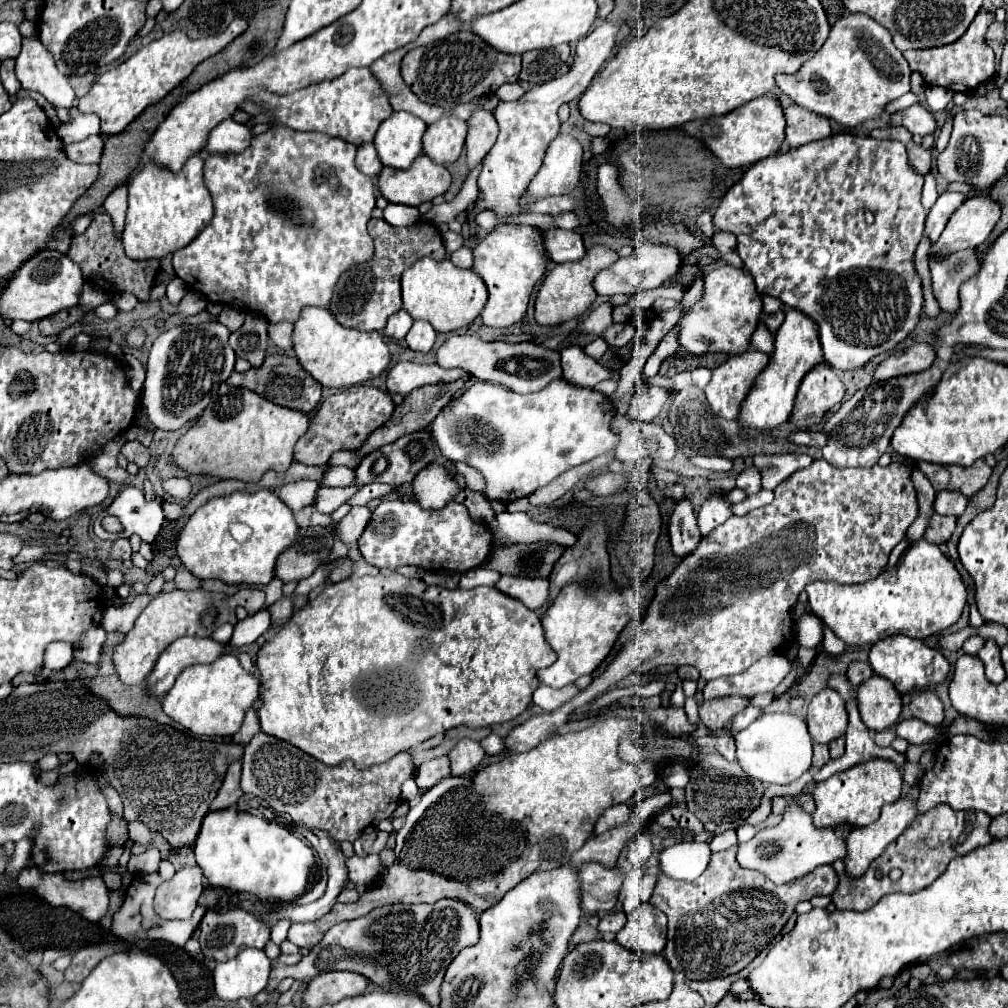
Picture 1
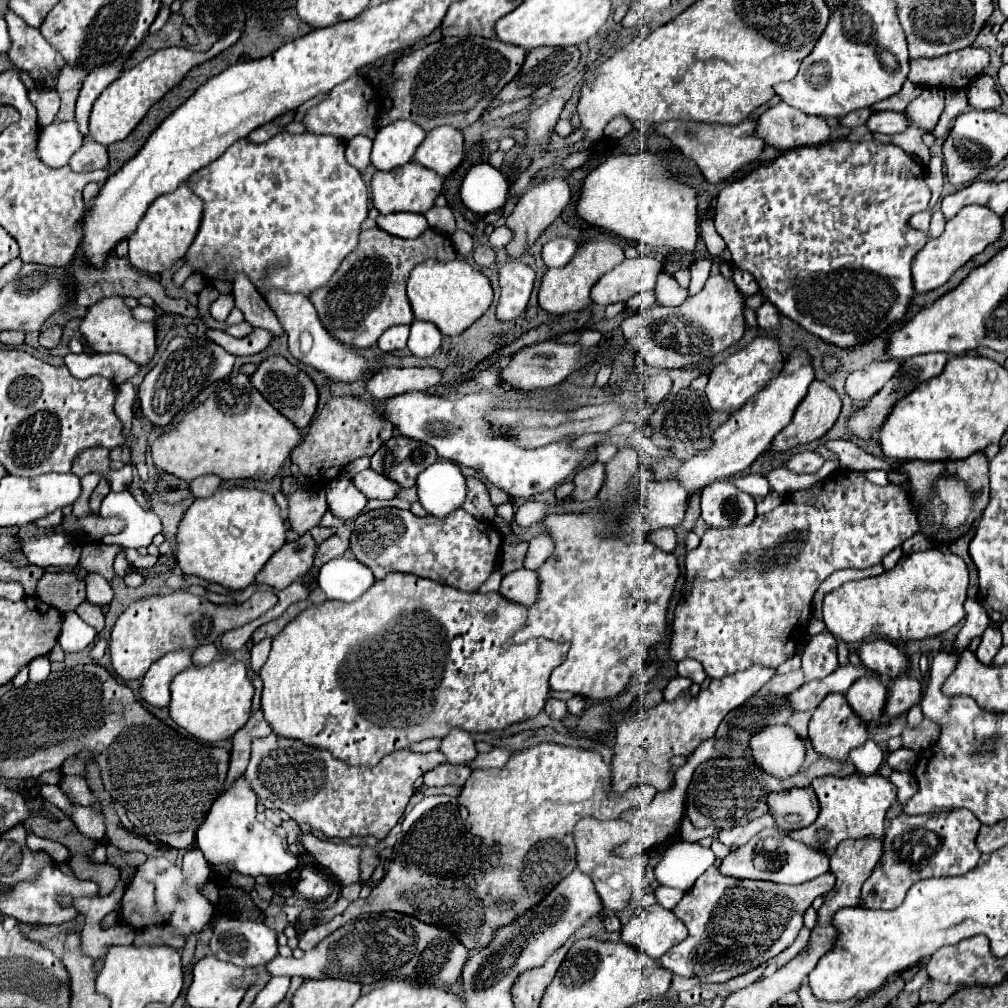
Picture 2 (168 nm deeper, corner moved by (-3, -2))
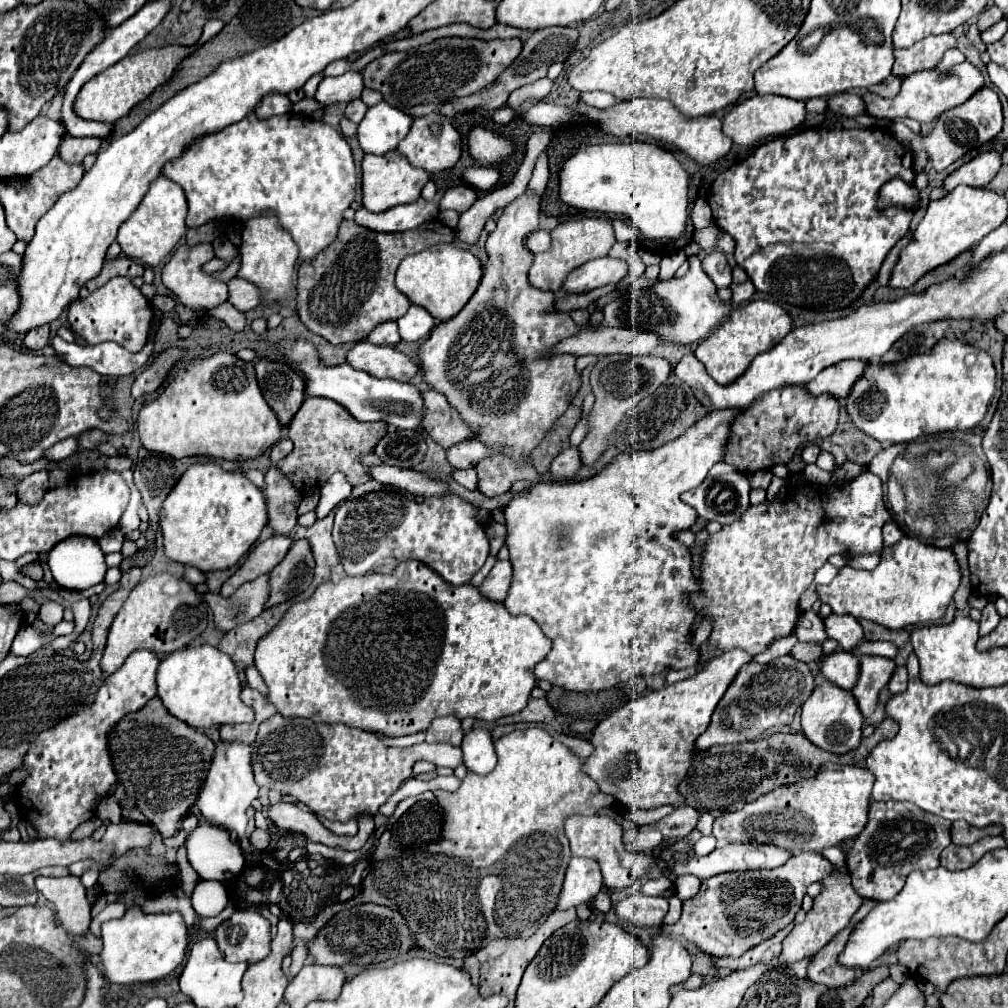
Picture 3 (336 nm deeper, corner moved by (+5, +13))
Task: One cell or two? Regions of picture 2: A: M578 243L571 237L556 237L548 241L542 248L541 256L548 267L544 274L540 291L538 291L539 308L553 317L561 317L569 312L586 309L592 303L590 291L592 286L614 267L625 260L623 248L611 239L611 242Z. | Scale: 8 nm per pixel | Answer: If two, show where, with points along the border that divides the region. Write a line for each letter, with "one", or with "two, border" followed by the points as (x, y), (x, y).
A: two, border (580, 243), (564, 265), (548, 268)

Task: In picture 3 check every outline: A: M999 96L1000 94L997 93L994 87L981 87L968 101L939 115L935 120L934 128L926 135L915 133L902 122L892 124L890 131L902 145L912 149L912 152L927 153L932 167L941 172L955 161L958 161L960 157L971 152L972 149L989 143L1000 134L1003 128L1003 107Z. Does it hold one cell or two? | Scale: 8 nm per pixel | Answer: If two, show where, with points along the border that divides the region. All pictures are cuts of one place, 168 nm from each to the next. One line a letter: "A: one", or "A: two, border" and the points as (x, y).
A: one

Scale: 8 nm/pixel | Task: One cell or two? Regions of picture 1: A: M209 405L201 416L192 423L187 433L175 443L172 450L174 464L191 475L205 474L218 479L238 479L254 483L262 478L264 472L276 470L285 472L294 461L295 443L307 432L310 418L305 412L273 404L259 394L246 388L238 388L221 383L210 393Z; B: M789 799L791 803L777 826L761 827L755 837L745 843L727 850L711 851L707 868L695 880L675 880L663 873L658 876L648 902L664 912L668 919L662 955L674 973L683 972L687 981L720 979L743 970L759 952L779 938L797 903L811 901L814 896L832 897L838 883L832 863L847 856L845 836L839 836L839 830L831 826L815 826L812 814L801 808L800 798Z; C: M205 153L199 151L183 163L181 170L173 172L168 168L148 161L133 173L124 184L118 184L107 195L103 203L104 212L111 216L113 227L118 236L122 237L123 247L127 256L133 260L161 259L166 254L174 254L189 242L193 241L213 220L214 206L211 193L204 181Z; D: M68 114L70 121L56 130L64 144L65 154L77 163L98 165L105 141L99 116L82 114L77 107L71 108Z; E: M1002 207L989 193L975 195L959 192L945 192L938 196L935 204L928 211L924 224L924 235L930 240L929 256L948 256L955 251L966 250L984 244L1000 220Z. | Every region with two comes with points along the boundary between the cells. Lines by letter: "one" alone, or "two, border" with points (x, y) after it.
A: one
B: two, border (738, 845), (737, 861), (763, 873), (775, 884), (791, 881), (819, 865), (831, 865)
C: two, border (126, 183), (127, 209), (121, 233), (122, 236)
D: two, border (101, 135), (88, 135), (83, 139), (67, 142), (64, 145)
E: two, border (968, 196), (950, 215), (946, 226), (931, 246)

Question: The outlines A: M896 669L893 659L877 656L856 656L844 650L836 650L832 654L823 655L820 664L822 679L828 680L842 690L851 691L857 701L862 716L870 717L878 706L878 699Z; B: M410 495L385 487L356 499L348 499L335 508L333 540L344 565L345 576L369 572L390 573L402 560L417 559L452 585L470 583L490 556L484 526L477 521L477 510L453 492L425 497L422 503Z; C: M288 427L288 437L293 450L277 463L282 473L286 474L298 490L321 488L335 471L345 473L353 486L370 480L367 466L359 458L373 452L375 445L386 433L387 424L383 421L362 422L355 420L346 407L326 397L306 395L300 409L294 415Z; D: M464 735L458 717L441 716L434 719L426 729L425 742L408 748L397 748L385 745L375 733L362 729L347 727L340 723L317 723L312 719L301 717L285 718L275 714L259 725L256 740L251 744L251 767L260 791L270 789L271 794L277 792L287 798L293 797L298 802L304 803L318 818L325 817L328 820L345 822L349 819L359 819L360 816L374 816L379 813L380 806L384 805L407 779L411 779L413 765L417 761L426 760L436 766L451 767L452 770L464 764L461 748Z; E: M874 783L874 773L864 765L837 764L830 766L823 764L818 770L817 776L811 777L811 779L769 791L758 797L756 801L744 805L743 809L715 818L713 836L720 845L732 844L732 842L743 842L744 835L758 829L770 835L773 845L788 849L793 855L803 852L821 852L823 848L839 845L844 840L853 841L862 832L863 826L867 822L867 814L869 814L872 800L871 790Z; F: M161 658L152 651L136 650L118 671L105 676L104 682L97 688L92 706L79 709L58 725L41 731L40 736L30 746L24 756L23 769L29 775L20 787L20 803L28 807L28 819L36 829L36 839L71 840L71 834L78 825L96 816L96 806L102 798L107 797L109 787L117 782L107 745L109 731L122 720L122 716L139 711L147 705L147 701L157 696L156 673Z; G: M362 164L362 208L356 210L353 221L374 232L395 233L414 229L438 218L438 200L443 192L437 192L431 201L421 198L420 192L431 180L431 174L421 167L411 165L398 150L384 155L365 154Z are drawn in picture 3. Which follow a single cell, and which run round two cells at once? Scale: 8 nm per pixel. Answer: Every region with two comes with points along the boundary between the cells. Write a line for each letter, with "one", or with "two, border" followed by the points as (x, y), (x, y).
A: two, border (859, 657), (858, 677), (851, 690)
B: one
C: one
D: two, border (425, 742), (444, 741), (460, 746)
E: one
F: one
G: two, border (420, 198), (412, 202), (390, 206), (379, 212), (373, 212), (363, 207)

